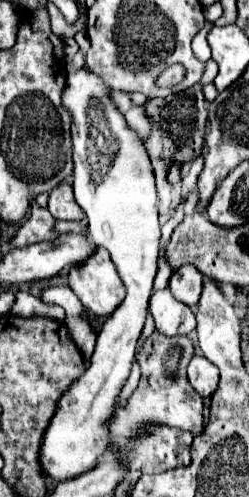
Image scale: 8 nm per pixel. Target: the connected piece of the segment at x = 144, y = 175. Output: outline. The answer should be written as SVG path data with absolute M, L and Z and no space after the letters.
M77 71L67 75L67 87L63 91L63 105L73 115L73 161L75 161L75 199L79 207L85 211L87 223L89 223L89 237L95 245L101 245L109 251L111 261L117 267L117 273L125 285L125 299L123 303L111 313L111 317L103 323L99 335L97 335L97 347L91 357L91 367L63 393L57 405L57 413L53 415L41 443L41 467L43 473L53 479L71 479L77 477L89 469L95 467L95 461L105 449L109 447L109 433L105 429L105 421L113 413L115 399L125 385L125 379L131 371L131 361L135 355L137 339L143 331L145 319L147 319L147 307L149 307L149 295L153 291L153 279L157 273L157 253L159 253L159 213L157 213L157 189L153 179L153 169L147 157L147 151L143 147L143 139L139 139L127 125L123 115L115 109L107 95L109 87L93 73Z

